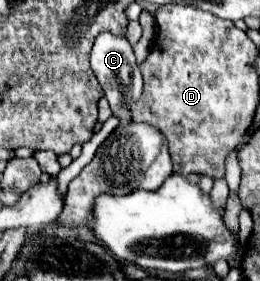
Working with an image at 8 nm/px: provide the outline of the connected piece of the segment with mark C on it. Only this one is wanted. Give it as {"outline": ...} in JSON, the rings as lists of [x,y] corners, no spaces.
{"outline":[[[104,31],[94,41],[94,47],[92,47],[92,53],[90,53],[90,65],[92,65],[96,79],[100,81],[102,89],[104,89],[104,97],[108,99],[112,113],[116,117],[120,117],[122,123],[128,123],[134,99],[138,99],[140,93],[142,93],[142,75],[138,71],[138,63],[136,63],[132,45],[128,43],[126,37]]]}

